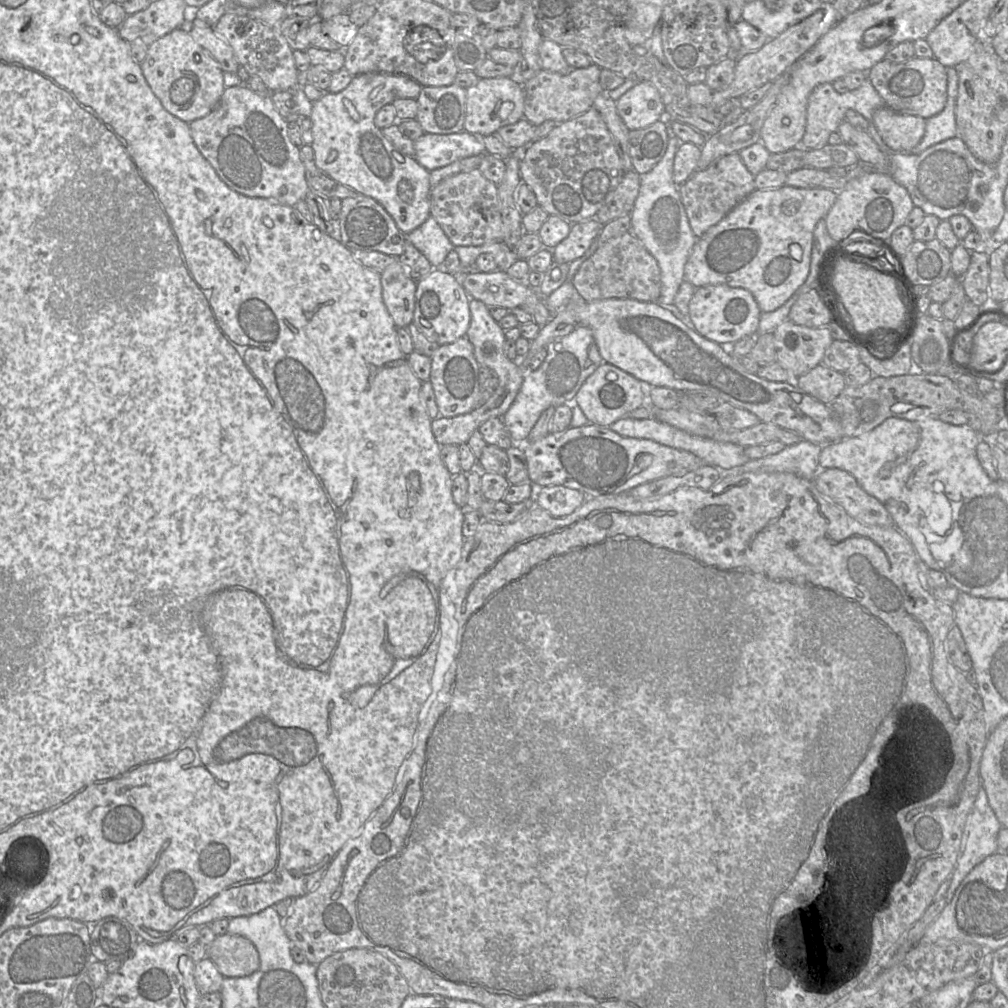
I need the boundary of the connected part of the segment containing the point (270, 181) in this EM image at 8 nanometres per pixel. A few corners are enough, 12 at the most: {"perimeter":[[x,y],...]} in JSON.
{"perimeter":[[226,87],[190,124],[232,190],[294,206],[309,187],[270,96]]}

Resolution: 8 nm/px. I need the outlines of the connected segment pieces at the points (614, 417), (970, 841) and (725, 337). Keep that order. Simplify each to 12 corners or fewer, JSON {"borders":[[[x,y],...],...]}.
{"borders":[[[605,362],[573,402],[608,427],[647,403],[647,387]],[[981,787],[965,824],[948,903],[999,851],[1002,825]],[[697,287],[695,331],[718,344],[756,336],[762,313],[750,291]]]}

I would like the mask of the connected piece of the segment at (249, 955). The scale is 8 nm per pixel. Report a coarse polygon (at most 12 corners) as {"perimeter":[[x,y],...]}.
{"perimeter":[[218,935],[207,957],[224,977],[249,976],[260,966],[244,936]]}

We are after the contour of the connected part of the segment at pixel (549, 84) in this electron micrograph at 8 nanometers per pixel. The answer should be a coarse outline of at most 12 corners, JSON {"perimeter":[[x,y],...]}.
{"perimeter":[[601,68],[541,69],[524,85],[524,118],[563,123],[593,107]]}

